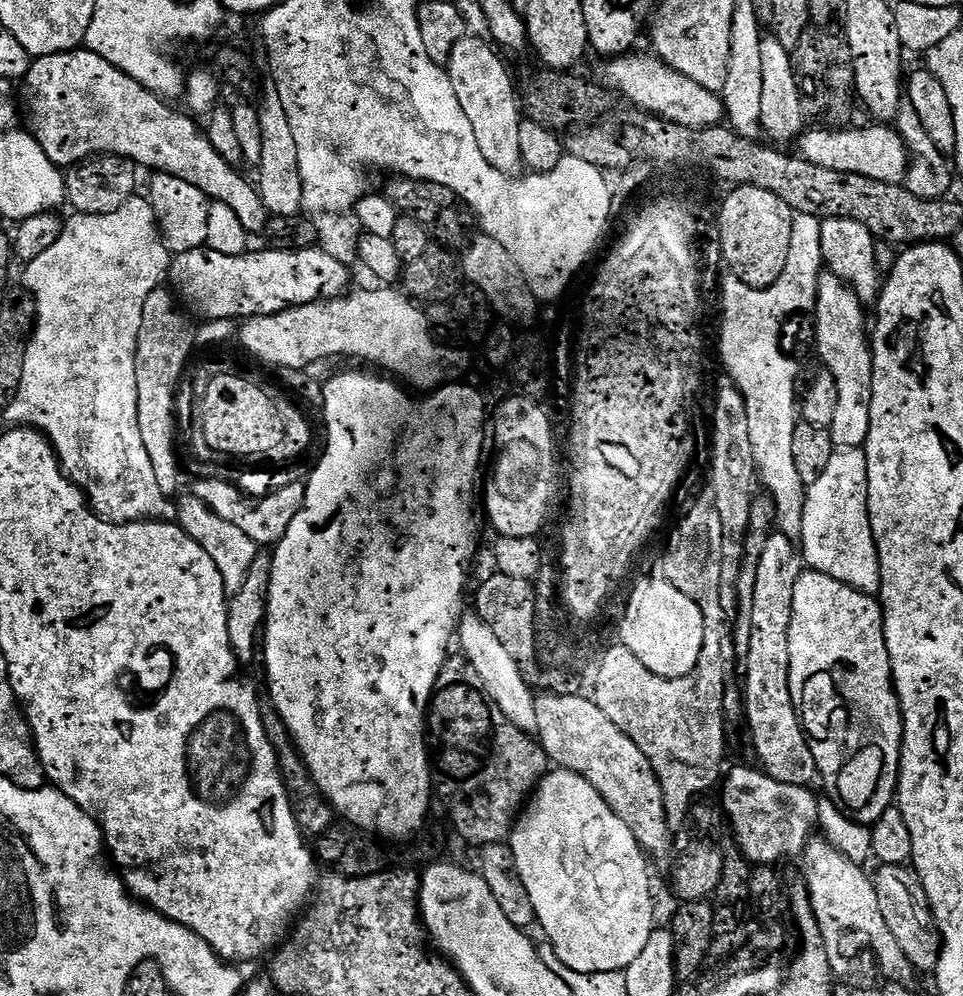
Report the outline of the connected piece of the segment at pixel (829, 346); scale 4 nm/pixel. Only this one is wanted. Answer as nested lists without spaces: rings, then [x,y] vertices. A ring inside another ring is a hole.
[[[831,270],[820,273],[816,307],[814,309],[814,327],[816,332],[815,351],[820,352],[822,359],[828,363],[827,371],[835,379],[838,394],[838,406],[834,411],[834,420],[830,427],[832,442],[836,448],[863,448],[870,434],[870,402],[872,401],[872,383],[874,382],[874,366],[872,365],[872,346],[869,329],[864,329],[865,305],[856,297],[856,291],[840,276]]]

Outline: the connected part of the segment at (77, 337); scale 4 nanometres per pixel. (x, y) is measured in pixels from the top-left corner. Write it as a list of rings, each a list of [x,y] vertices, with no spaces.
[[[137,194],[126,201],[112,214],[98,214],[97,216],[71,217],[73,220],[63,225],[58,242],[54,246],[42,250],[38,258],[27,261],[24,267],[23,287],[36,302],[36,318],[34,331],[28,342],[28,349],[24,351],[24,365],[22,366],[22,382],[18,386],[15,398],[10,406],[2,413],[2,420],[8,426],[31,426],[37,432],[44,433],[52,447],[56,449],[56,456],[64,469],[64,475],[74,484],[79,484],[92,511],[96,515],[109,520],[112,524],[134,524],[137,520],[155,520],[164,522],[169,519],[169,493],[158,486],[158,478],[154,478],[154,465],[150,462],[150,454],[146,454],[146,445],[142,443],[142,433],[138,431],[138,382],[136,381],[136,347],[138,334],[142,330],[142,306],[146,306],[146,298],[155,288],[165,283],[170,272],[170,253],[164,244],[164,237],[160,235],[160,225],[156,222],[156,215],[151,203],[143,195]]]

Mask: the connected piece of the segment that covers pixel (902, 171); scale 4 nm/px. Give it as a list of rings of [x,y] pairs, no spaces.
[[[876,122],[873,128],[859,132],[856,126],[847,130],[823,130],[824,132],[805,131],[799,137],[799,155],[814,162],[814,166],[826,166],[826,170],[838,170],[865,176],[887,184],[903,184],[910,163],[910,144],[905,137],[896,133],[895,127]]]

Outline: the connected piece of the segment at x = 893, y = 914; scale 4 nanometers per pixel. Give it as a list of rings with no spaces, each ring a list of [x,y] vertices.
[[[885,864],[877,869],[874,872],[874,883],[886,924],[898,938],[898,944],[902,946],[909,965],[915,971],[917,968],[920,972],[935,973],[940,962],[942,937],[920,875],[908,864]]]

